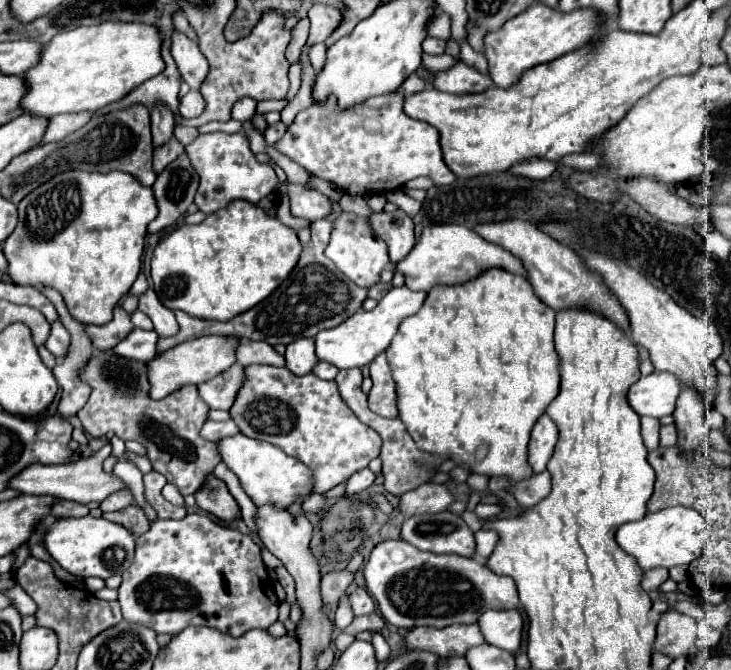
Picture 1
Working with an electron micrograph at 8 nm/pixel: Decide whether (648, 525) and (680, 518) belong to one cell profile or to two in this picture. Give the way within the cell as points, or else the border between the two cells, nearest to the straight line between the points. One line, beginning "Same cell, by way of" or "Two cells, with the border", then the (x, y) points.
Same cell, by way of (664, 520)

